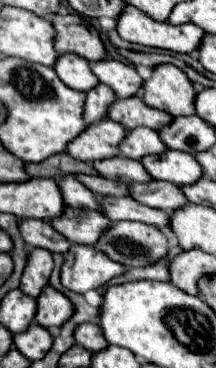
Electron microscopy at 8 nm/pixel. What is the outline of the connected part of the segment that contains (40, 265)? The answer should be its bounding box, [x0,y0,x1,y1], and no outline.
[20,248,54,298]

